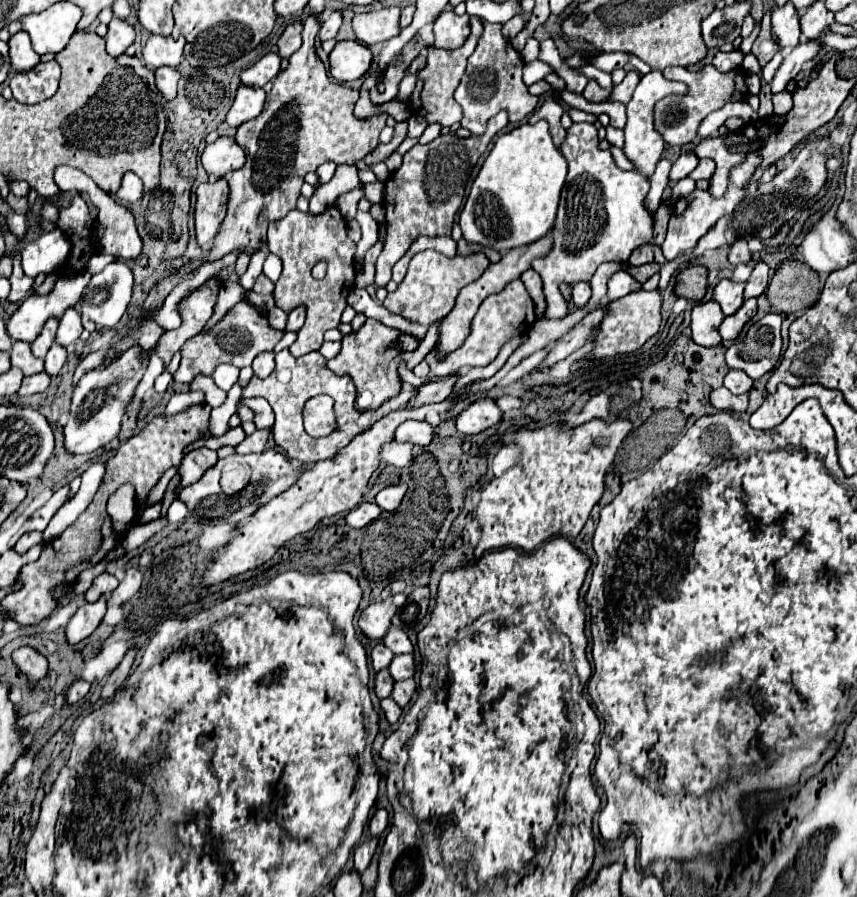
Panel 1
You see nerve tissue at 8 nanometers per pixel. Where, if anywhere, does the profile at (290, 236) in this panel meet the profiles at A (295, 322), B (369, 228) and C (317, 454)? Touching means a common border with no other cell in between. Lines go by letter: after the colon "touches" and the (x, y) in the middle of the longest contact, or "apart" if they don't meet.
A: touches (305, 315)
B: touches (355, 251)
C: touches (302, 354)

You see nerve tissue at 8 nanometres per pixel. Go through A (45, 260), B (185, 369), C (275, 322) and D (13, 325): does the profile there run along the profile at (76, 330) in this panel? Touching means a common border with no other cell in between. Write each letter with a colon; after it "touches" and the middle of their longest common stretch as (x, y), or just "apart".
A: apart
B: apart
C: apart
D: touches (66, 310)

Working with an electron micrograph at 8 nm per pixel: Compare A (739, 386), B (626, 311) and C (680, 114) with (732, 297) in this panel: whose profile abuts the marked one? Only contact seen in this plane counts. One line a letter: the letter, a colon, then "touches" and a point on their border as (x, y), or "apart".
A: apart
B: apart
C: apart

